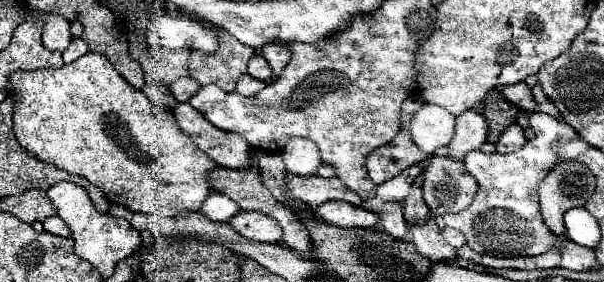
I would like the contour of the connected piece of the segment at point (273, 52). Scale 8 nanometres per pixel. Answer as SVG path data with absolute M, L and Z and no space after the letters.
M269 43L269 45L263 47L263 57L269 61L269 65L271 65L271 69L273 69L273 81L275 81L275 79L279 79L281 71L283 71L285 65L289 63L291 51L289 51L289 47L283 45L283 43L279 43L279 45Z

